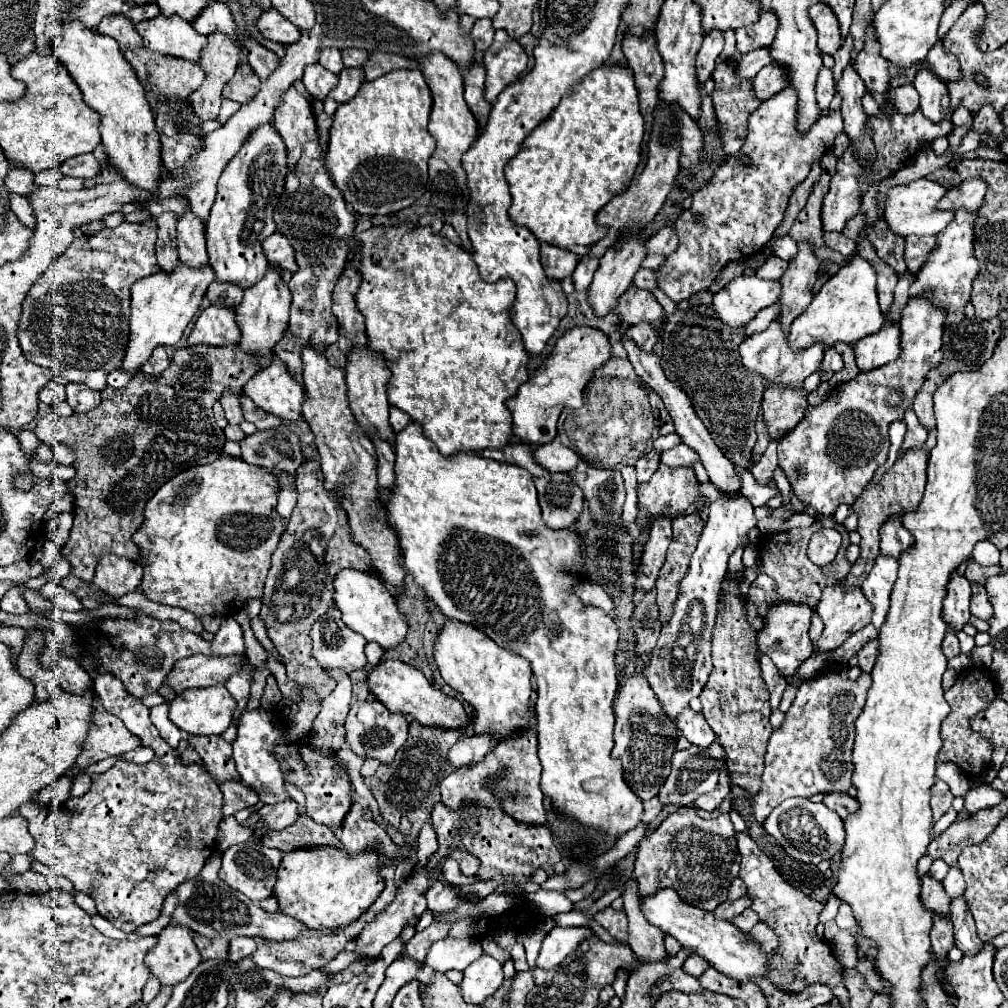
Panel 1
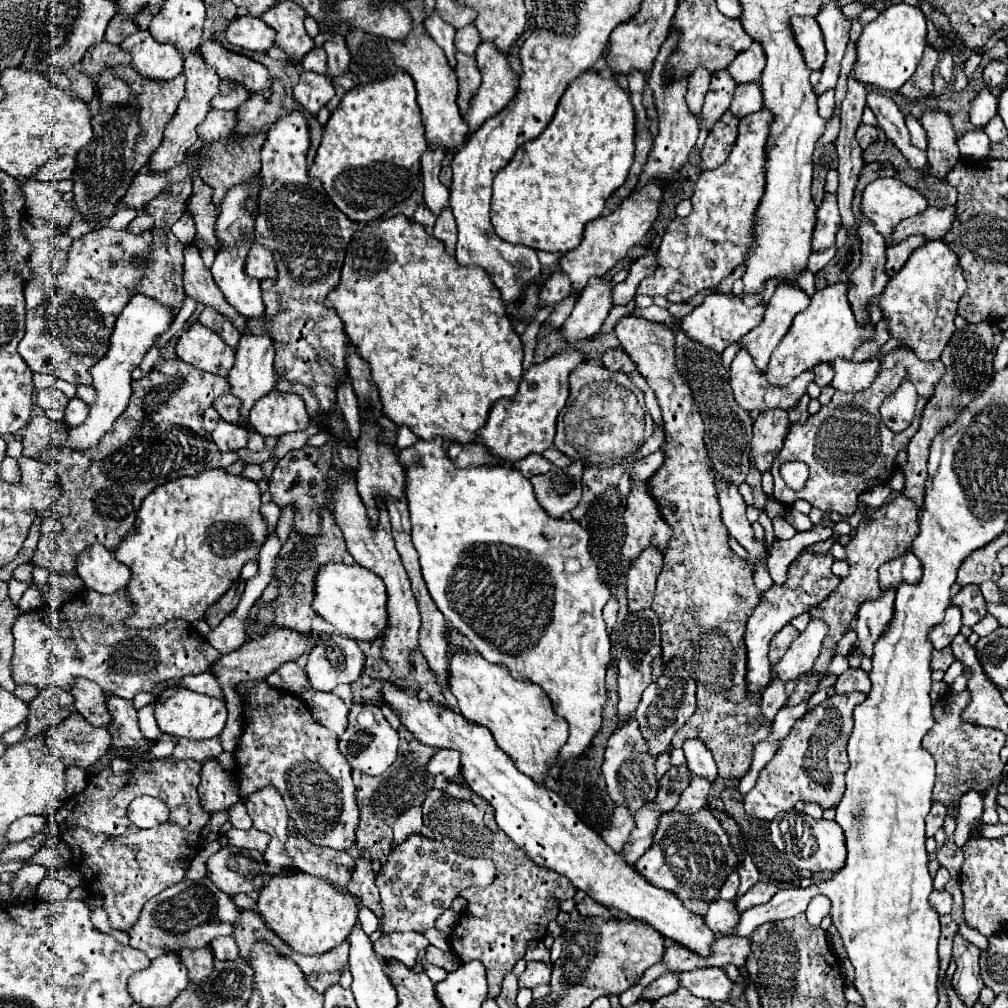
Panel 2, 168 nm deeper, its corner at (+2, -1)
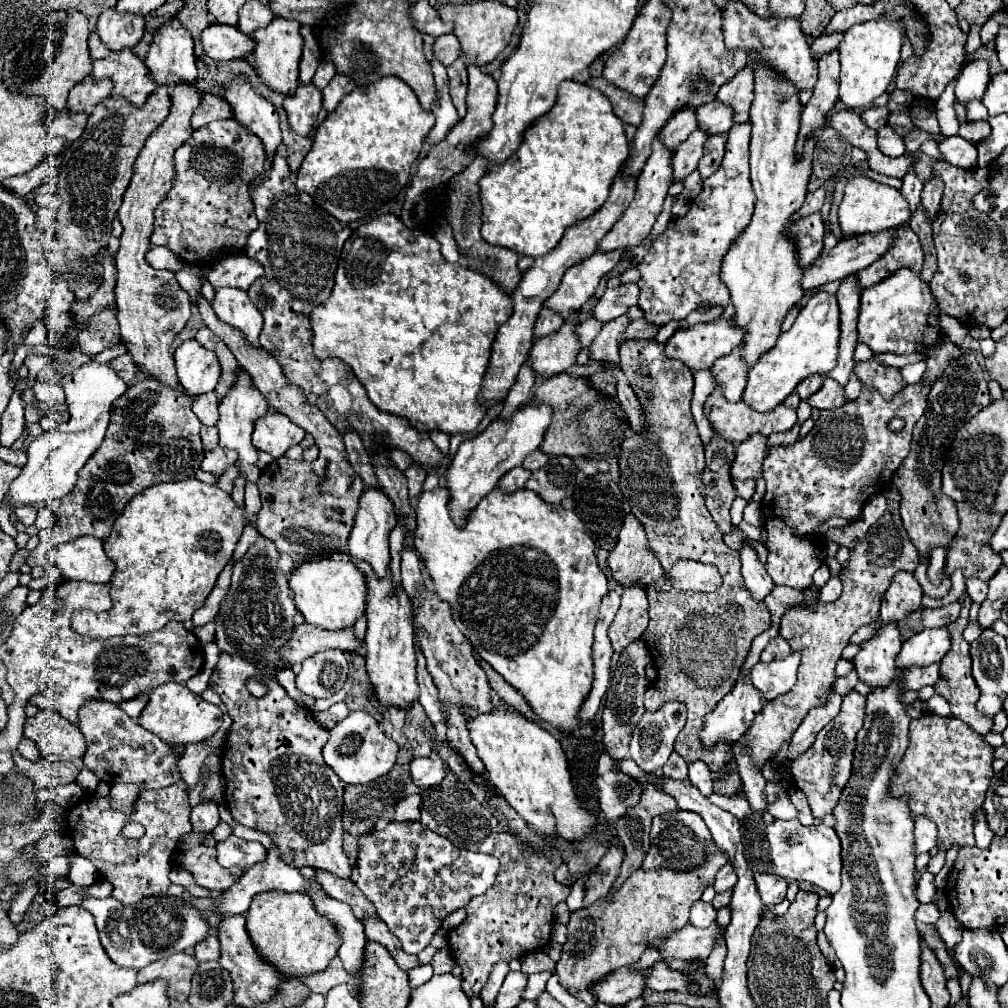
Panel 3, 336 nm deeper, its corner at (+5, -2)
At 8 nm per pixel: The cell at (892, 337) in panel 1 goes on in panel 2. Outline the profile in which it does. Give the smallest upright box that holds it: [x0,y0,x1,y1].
[830,360,880,392]

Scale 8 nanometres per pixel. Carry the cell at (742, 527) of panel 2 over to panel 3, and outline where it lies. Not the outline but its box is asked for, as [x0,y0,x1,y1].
[739,539,773,601]

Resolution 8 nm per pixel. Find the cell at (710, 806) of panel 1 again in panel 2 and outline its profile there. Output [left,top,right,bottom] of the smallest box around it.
[676,778,710,814]

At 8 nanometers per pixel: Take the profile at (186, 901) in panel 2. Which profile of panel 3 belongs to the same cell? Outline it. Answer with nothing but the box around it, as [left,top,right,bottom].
[81,895,211,969]

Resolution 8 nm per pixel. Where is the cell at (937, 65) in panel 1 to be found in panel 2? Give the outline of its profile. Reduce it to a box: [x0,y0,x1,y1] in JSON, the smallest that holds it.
[964,52,982,78]

